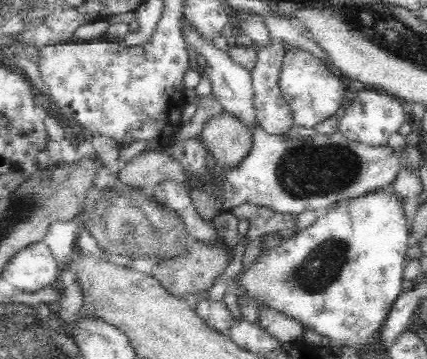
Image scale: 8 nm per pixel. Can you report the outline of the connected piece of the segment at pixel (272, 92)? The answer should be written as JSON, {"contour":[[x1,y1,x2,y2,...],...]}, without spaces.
{"contour":[[272,39,271,44,258,47,256,65,250,71,254,89,253,100,256,110,256,121,265,132,288,138,287,132,295,124,294,116,289,105,281,98,281,92,278,86,283,55,286,51,284,46,285,44,280,40]]}

